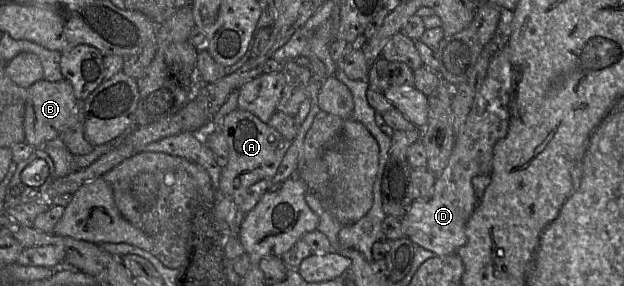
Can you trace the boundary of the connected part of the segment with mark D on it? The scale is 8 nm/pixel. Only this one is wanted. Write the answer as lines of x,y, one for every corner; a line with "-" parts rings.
503,43
489,61
486,76
464,125
455,137
445,168
440,175
436,175
433,195
428,200
413,200
407,213
400,219
405,237
436,256
456,253
466,242
465,223
477,205
471,180
474,176
490,174
493,146
507,134
511,82
512,65

